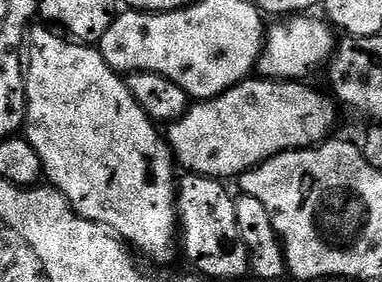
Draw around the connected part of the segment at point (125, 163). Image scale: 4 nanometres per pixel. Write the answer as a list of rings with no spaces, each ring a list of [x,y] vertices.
[[[32,27],[28,31],[25,41],[25,56],[27,59],[25,64],[25,79],[27,81],[25,139],[33,146],[33,150],[37,150],[37,154],[43,163],[44,177],[49,181],[50,187],[56,188],[71,203],[71,209],[75,211],[76,216],[92,220],[98,224],[104,224],[124,244],[134,249],[140,257],[148,256],[155,264],[169,263],[174,258],[175,252],[177,256],[177,175],[175,176],[177,161],[171,151],[171,145],[167,143],[164,133],[160,131],[155,121],[145,114],[145,110],[141,110],[141,106],[137,106],[133,94],[127,88],[126,79],[108,66],[98,47],[80,44],[66,35],[52,30],[50,27],[47,28]]]

